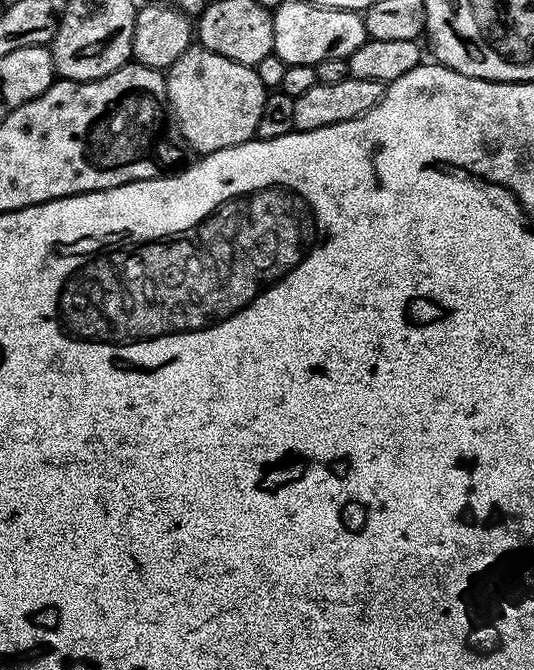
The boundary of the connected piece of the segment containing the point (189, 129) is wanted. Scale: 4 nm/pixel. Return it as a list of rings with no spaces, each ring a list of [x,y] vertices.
[[[193,46],[166,70],[167,107],[180,135],[196,154],[233,148],[253,139],[266,89],[255,68],[230,62],[222,54]]]

